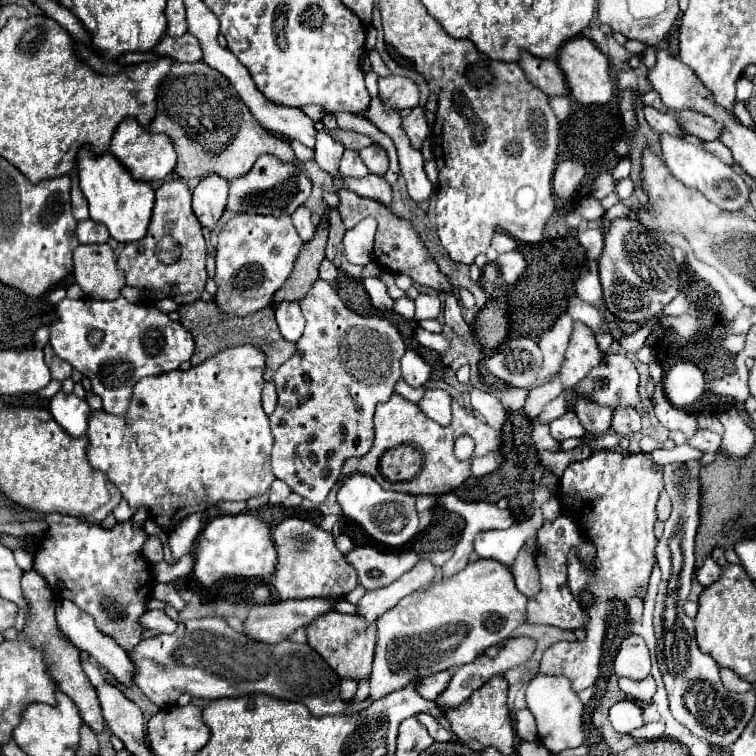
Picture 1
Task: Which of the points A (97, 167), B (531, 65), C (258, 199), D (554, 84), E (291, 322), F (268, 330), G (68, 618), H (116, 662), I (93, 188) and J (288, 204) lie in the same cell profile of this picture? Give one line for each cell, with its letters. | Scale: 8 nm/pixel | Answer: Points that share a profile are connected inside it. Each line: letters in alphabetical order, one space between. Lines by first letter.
A I
B D
C J
E
F
G H

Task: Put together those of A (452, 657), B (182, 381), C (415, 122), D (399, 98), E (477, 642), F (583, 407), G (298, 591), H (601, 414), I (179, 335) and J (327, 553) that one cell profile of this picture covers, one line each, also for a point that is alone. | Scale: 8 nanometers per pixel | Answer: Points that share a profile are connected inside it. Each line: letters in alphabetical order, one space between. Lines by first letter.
A E
B
C
D
F H
G J
I

